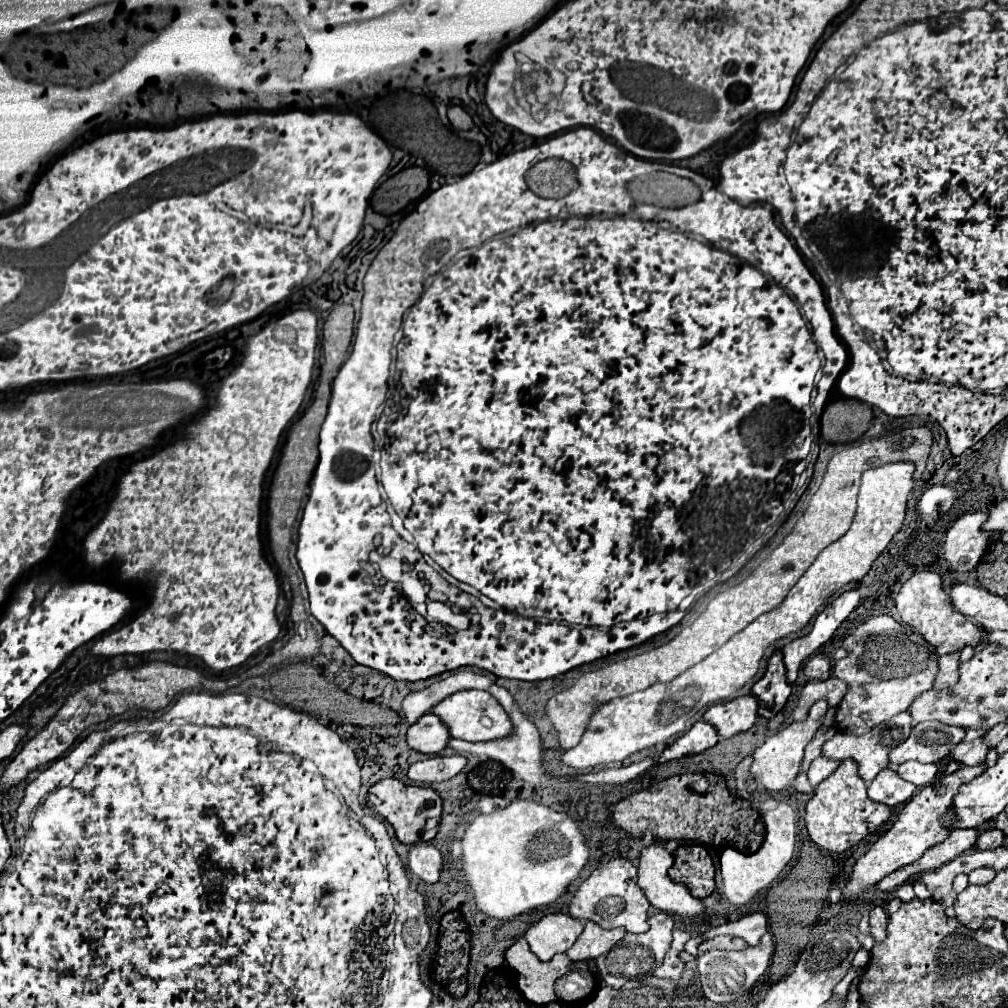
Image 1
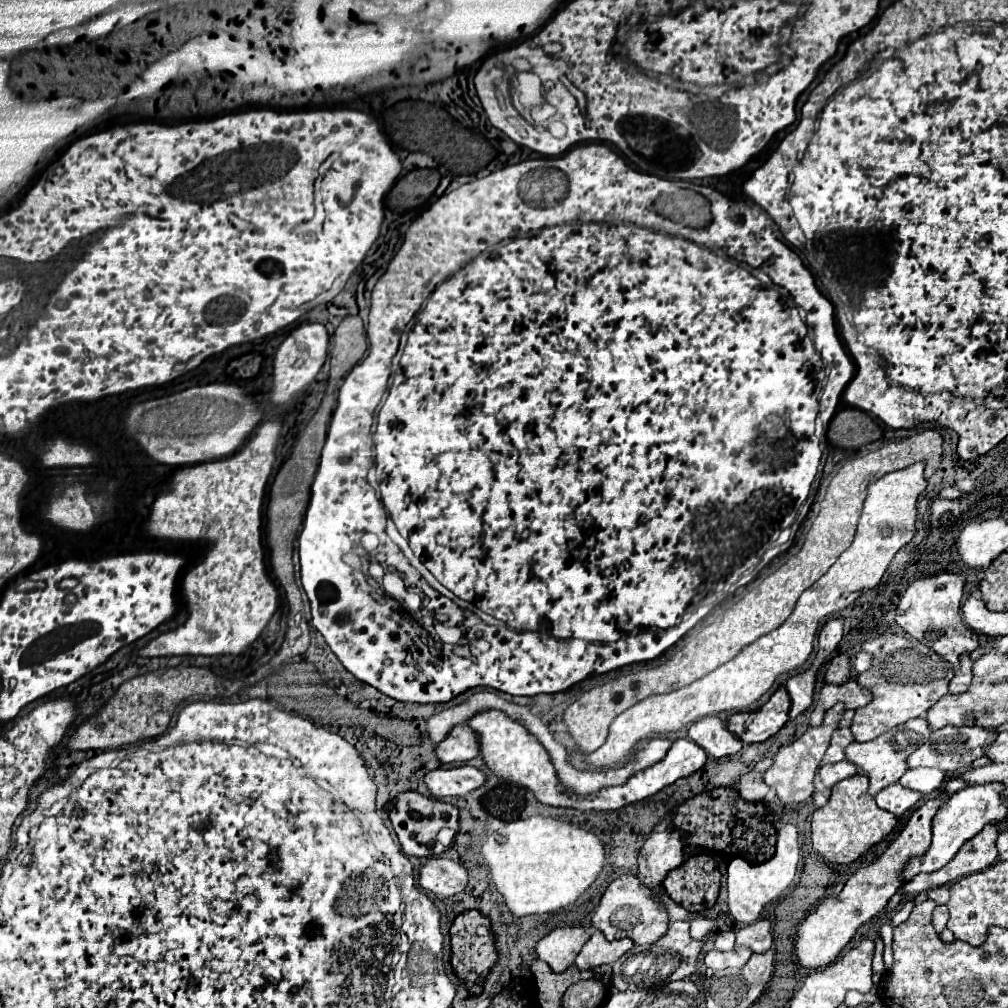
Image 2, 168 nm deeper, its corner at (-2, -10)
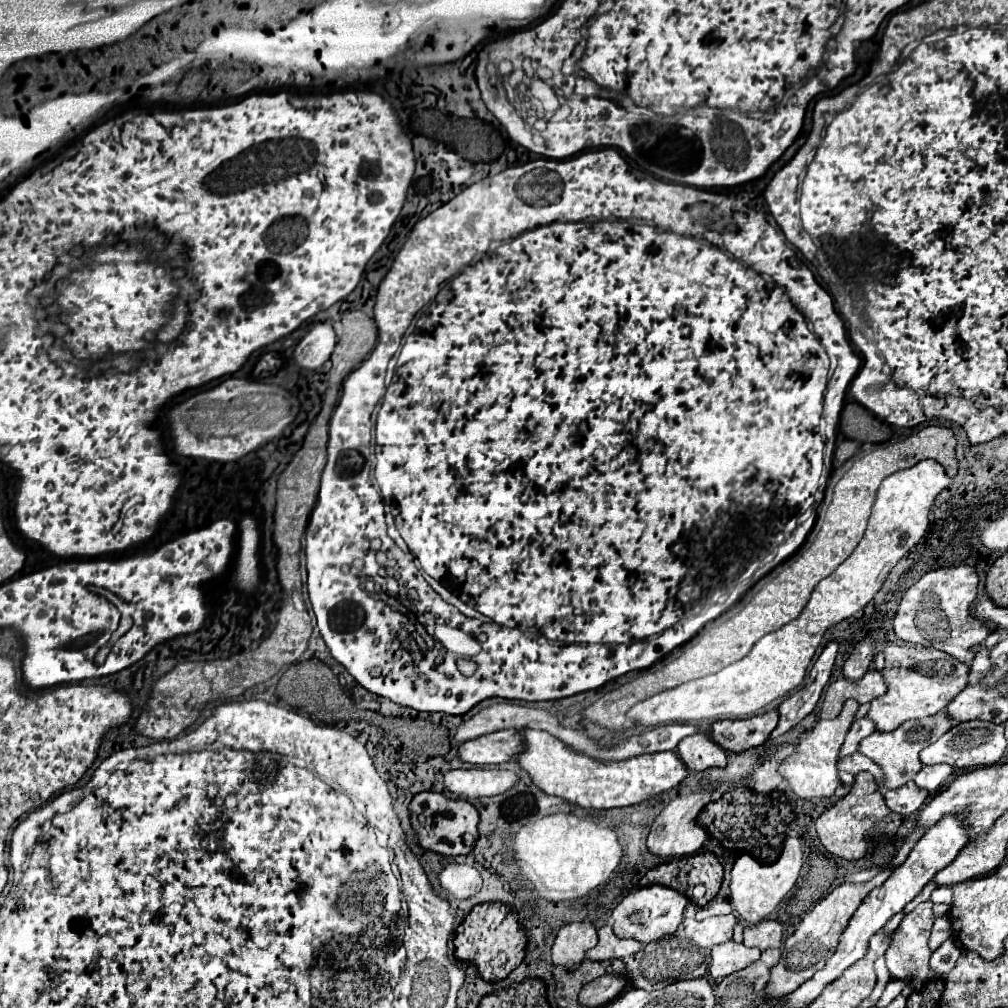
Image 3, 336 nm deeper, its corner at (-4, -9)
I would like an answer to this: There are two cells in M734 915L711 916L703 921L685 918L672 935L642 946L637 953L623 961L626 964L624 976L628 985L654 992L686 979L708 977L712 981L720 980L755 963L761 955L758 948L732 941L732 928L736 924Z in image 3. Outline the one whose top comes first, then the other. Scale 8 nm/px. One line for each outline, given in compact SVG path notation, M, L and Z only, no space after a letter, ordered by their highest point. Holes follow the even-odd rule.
M734 915L711 916L703 921L685 918L672 935L642 946L637 953L623 961L626 964L624 976L628 985L634 989L654 992L676 981L708 977L711 949L719 943L732 940L732 928L736 924Z
M726 941L711 949L708 968L708 979L715 981L740 971L755 963L761 951L755 947L747 947L744 943Z

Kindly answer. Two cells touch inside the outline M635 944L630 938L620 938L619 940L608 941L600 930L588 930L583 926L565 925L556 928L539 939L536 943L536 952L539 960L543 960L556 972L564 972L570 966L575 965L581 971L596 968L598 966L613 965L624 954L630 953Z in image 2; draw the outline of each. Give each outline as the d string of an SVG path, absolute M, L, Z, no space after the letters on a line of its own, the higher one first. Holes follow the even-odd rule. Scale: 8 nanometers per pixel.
M565 925L556 928L539 939L536 952L539 960L543 960L556 972L564 972L575 965L578 953L590 938L591 932L583 926Z
M592 930L590 938L584 944L582 951L578 953L575 966L581 971L596 968L598 966L613 965L624 954L630 953L635 944L630 938L608 941L600 930Z

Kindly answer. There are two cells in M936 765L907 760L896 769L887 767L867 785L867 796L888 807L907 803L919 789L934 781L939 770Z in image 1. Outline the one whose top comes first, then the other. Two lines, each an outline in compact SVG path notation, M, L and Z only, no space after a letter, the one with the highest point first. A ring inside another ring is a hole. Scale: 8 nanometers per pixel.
M907 760L896 768L896 773L904 780L922 789L931 784L937 777L937 763L922 763L917 760Z
M887 767L867 785L867 796L874 802L895 807L907 803L917 793L917 786L902 779L896 769Z

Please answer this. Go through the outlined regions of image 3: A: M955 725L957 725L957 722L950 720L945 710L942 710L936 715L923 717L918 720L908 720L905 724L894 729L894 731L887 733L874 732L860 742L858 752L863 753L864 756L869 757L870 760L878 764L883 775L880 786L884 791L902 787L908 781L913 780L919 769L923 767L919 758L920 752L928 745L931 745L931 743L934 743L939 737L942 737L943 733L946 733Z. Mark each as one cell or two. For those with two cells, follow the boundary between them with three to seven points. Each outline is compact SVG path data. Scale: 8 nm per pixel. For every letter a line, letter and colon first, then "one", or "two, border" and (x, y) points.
A: one

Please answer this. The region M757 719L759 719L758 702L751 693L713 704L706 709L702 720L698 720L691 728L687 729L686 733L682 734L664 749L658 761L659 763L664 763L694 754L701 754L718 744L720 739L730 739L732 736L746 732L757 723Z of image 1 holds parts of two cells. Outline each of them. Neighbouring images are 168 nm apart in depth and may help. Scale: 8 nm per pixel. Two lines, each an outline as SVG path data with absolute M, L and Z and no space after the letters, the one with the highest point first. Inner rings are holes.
M751 693L713 704L703 714L703 720L716 728L721 739L746 732L757 723L757 719L758 702Z
M698 720L686 733L669 744L659 756L659 763L701 754L718 744L721 736L712 724L706 720Z

